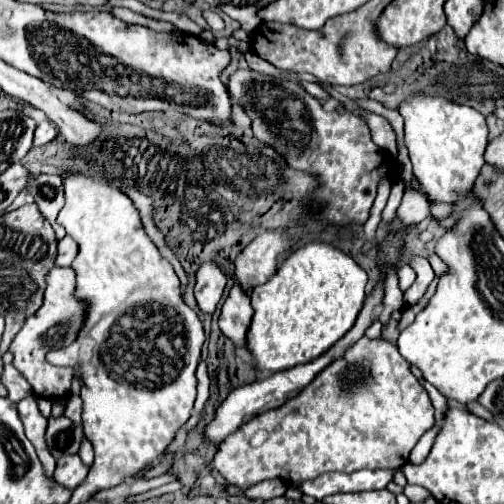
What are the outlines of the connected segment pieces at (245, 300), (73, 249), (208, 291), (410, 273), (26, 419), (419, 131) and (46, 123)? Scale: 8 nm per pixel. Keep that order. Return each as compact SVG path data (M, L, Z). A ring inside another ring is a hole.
M239 283L233 285L229 297L225 299L219 315L221 333L233 341L235 347L247 347L247 329L253 319L251 299L243 293Z
M65 235L61 241L59 241L59 253L57 253L57 261L55 265L59 267L69 267L73 263L73 259L77 257L79 253L79 247L75 243L75 239L71 239L69 235Z
M207 261L199 267L197 271L197 283L195 283L195 299L197 299L197 305L207 311L207 313L213 313L219 299L221 299L221 293L227 285L227 275L225 275L225 269L217 263L217 261Z
M410 266L399 269L397 275L399 275L399 289L401 289L403 293L413 285L413 281L415 281L415 277L417 277L415 271L413 271Z
M29 395L29 397L25 397L23 401L19 401L19 403L17 403L17 409L19 409L21 421L23 421L23 425L25 425L25 435L27 435L27 439L33 443L33 447L35 447L35 451L37 451L37 457L39 457L39 461L43 463L47 475L53 477L55 457L49 453L47 441L45 441L47 419L39 413L37 403L35 403L35 395Z
M415 93L411 101L401 105L399 113L405 119L405 143L423 197L447 205L465 199L483 167L483 151L487 147L485 117L471 107L425 93Z
M43 119L39 125L37 125L37 131L35 131L35 139L33 139L33 145L45 145L49 141L53 141L55 137L59 135L57 127L49 121L49 119Z

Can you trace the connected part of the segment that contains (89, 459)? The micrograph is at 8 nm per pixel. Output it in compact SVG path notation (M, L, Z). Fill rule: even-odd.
M84 437L78 455L85 465L91 466L94 460L94 451L90 441Z

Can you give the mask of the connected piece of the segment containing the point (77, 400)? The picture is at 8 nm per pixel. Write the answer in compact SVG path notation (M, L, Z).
M71 395L67 401L64 415L69 418L74 425L82 424L82 400L78 395Z

